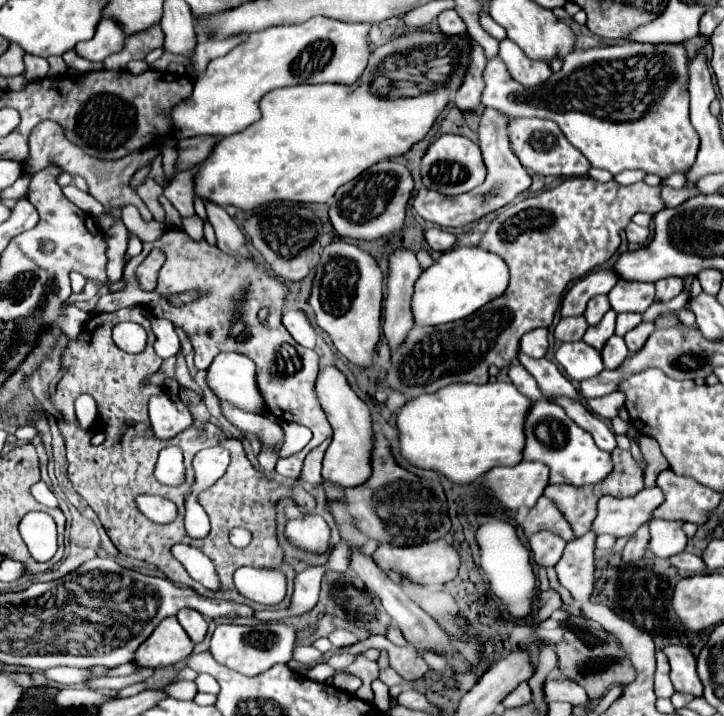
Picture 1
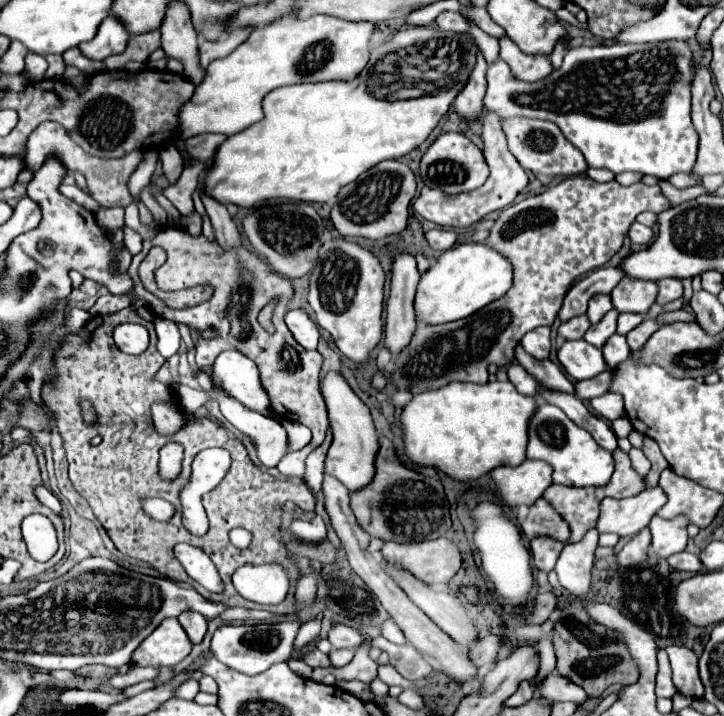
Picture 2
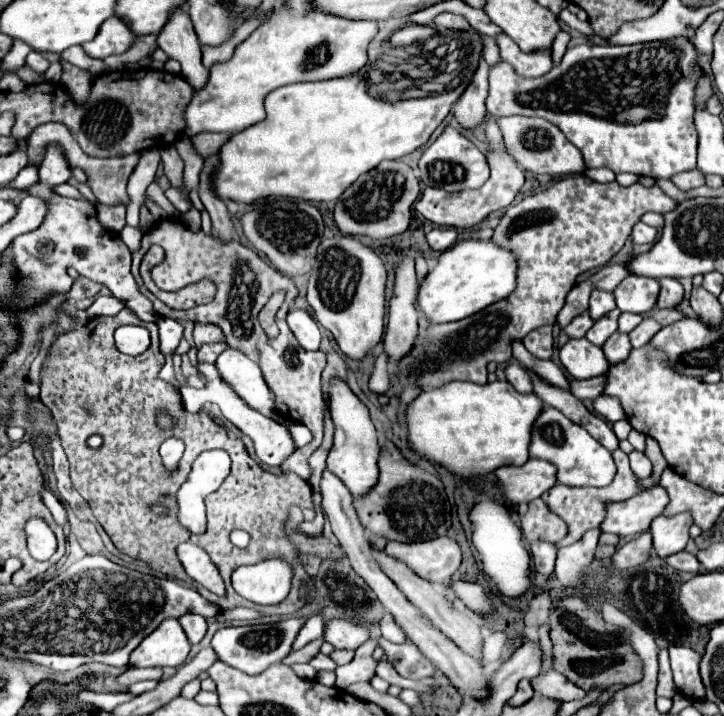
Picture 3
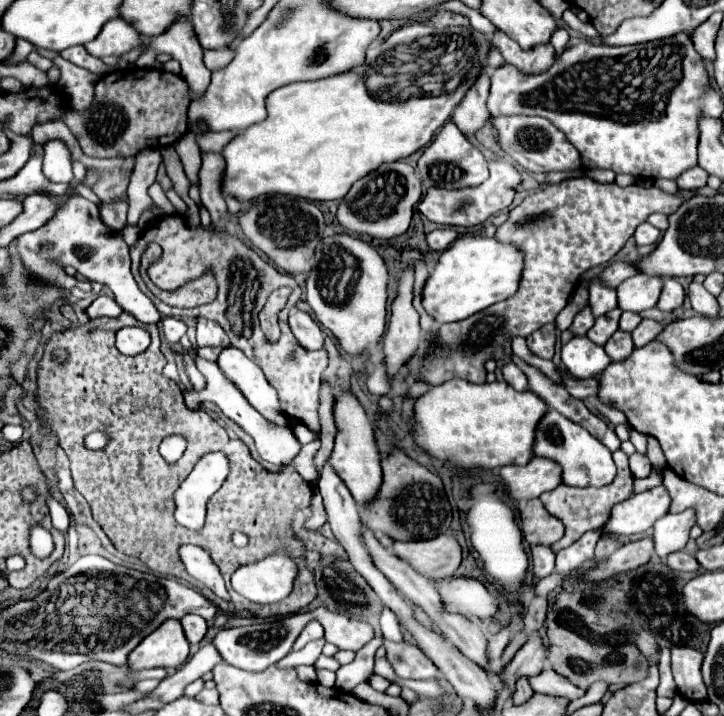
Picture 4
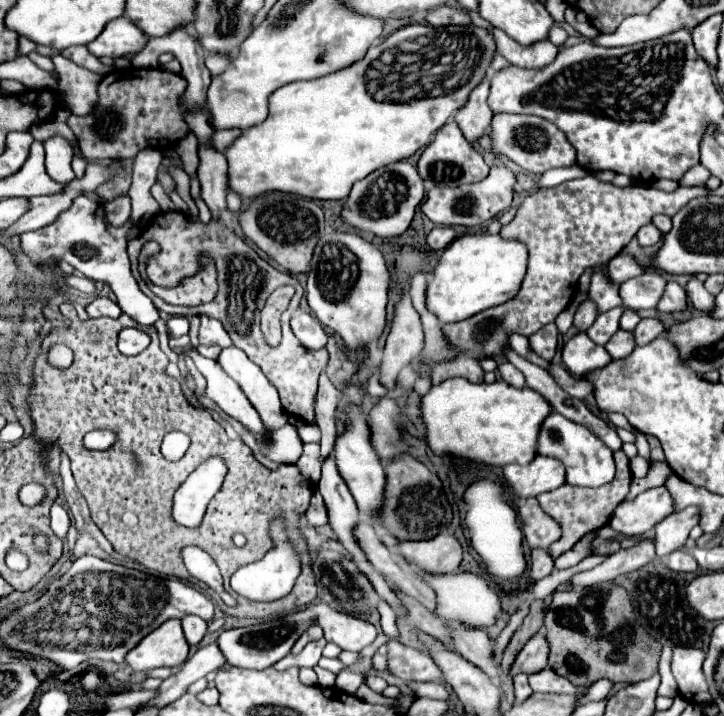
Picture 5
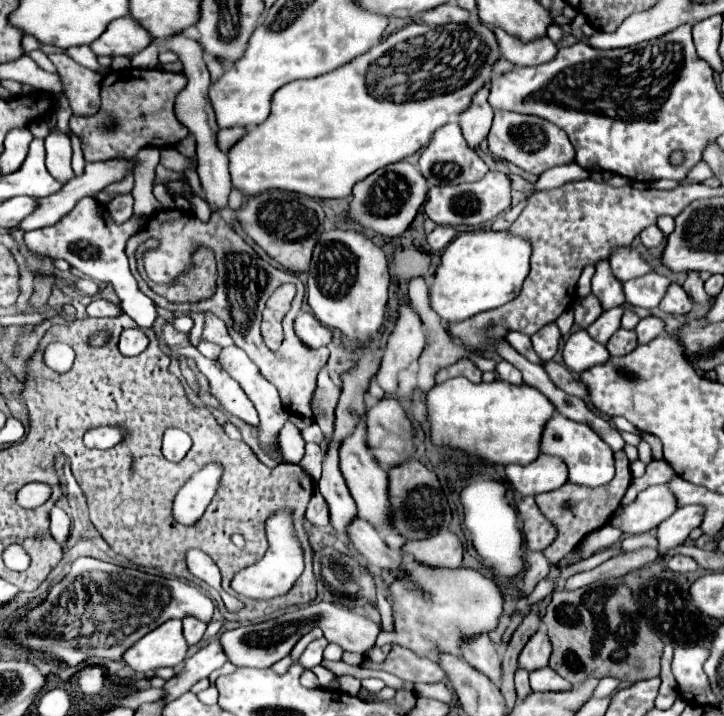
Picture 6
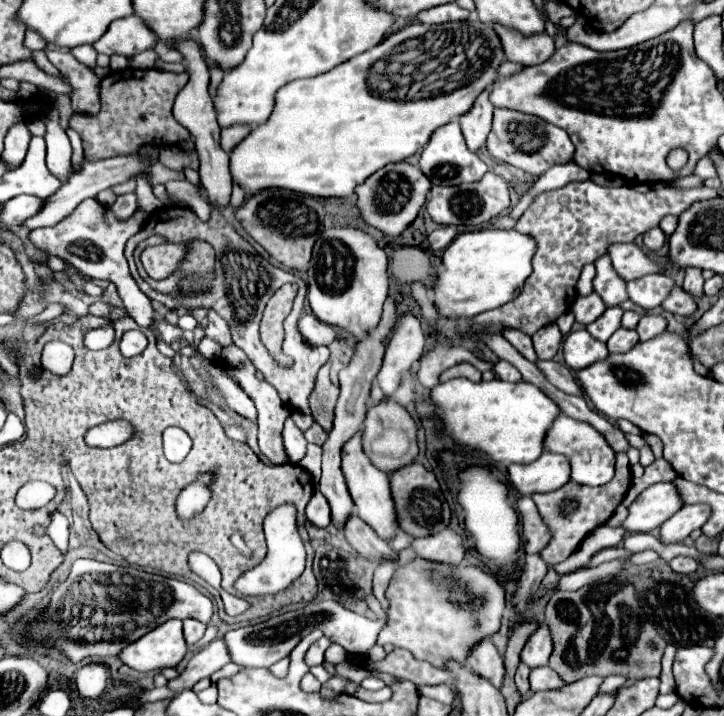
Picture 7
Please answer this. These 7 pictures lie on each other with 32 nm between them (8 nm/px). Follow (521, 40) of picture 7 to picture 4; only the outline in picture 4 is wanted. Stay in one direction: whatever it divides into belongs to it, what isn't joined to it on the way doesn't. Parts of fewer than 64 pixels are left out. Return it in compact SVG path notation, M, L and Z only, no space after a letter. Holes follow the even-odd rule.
M500 30L492 34L492 44L500 50L508 64L524 72L544 72L544 68L548 68L556 58L556 50L552 44L540 44L530 50L522 50L512 38L508 38Z

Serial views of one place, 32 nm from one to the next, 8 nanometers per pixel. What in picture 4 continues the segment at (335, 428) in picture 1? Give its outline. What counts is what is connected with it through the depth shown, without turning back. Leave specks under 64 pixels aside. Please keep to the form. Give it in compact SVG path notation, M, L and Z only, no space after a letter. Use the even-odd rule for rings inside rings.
M348 390L340 392L336 398L334 418L336 418L338 434L336 434L334 452L328 462L334 466L336 474L344 480L344 484L352 492L356 504L360 508L364 508L366 504L376 500L376 494L382 486L382 466L380 466L380 454L376 448L376 440L374 440L374 428L366 416L364 408L360 406L360 402Z

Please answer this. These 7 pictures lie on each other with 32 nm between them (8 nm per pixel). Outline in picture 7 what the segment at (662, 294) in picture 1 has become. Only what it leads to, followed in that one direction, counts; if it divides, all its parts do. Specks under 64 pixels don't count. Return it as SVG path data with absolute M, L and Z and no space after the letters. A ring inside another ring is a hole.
M676 286L672 290L672 294L668 296L668 300L664 300L662 308L666 312L672 312L672 314L680 314L680 316L692 316L698 308L696 304L696 298L688 292L684 292L680 286Z

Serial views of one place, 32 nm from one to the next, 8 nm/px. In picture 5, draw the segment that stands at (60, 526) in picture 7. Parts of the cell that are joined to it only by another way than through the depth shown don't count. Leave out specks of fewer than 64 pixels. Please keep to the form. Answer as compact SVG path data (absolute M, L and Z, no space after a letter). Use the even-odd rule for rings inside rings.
M54 502L52 510L50 510L50 518L52 518L52 524L50 524L52 526L52 532L60 540L64 540L66 534L68 534L68 528L70 528L70 516L68 516L68 512L60 504Z

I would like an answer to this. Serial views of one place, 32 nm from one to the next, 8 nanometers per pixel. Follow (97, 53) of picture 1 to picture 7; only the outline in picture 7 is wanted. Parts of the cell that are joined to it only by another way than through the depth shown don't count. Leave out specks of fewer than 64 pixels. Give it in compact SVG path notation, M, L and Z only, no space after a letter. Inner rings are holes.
M128 16L112 22L108 32L94 44L94 48L108 56L136 56L144 50L152 50L158 42L160 38L146 26L140 16Z

